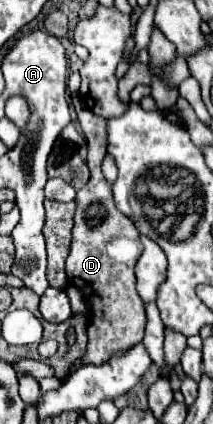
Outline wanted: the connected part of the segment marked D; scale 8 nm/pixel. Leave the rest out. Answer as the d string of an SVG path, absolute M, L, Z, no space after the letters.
M72 95L72 105L76 109L76 119L80 125L82 135L86 137L88 143L88 167L90 167L90 181L86 185L86 189L82 187L76 193L76 213L74 213L74 227L72 227L72 249L70 255L66 259L66 275L68 281L78 287L82 291L82 295L86 295L86 299L92 307L92 315L90 315L90 327L88 327L88 345L86 345L86 353L68 369L66 377L62 381L66 381L76 369L80 369L82 365L90 365L90 363L106 363L110 361L114 355L124 353L128 349L132 349L136 343L142 341L144 337L144 327L146 327L146 313L144 313L144 305L140 295L136 293L136 275L134 275L134 265L138 261L138 257L142 255L142 243L140 243L140 233L134 227L134 223L122 215L116 207L114 207L114 199L112 199L112 189L110 183L104 179L102 175L102 159L106 155L106 119L94 115L88 111L88 107L82 103L80 95Z

